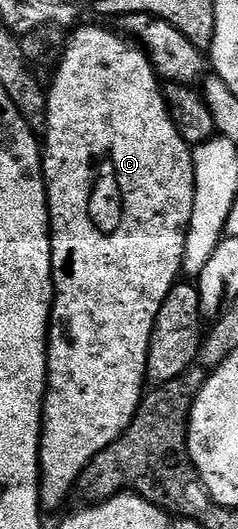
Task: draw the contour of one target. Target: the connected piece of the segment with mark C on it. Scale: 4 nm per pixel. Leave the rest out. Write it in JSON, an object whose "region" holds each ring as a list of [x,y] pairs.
{"region":[[[77,27],[67,37],[59,53],[58,63],[54,68],[56,77],[52,80],[52,89],[49,87],[46,92],[48,122],[42,136],[42,159],[44,185],[48,191],[48,219],[52,226],[54,298],[52,319],[48,325],[48,390],[44,394],[44,421],[40,427],[40,507],[45,513],[56,512],[67,502],[72,488],[74,492],[79,485],[80,475],[88,469],[88,463],[120,439],[146,395],[148,351],[154,322],[158,318],[158,310],[162,310],[162,302],[166,302],[170,294],[172,285],[181,279],[186,234],[194,210],[196,179],[192,161],[193,149],[174,126],[172,116],[168,112],[168,101],[164,99],[162,81],[156,75],[151,61],[135,43],[129,42],[117,32],[111,32],[108,28]]]}

